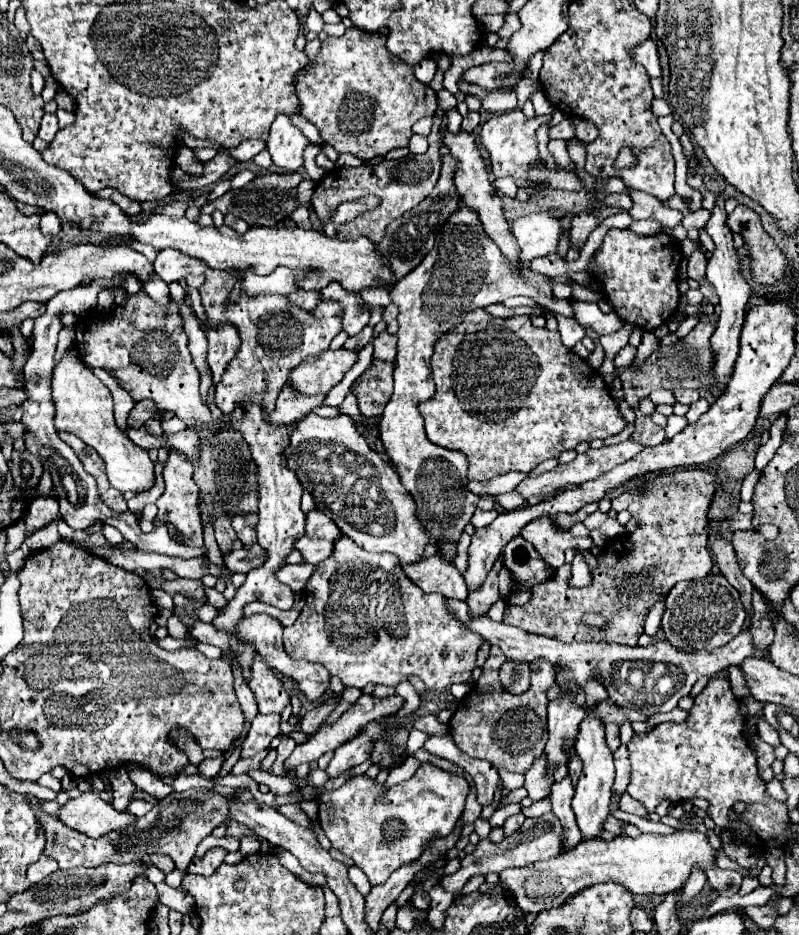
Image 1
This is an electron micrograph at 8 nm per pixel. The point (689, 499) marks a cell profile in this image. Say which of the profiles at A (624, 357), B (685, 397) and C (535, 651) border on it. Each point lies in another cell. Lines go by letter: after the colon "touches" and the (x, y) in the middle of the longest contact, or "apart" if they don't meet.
A: apart
B: apart
C: touches (564, 641)

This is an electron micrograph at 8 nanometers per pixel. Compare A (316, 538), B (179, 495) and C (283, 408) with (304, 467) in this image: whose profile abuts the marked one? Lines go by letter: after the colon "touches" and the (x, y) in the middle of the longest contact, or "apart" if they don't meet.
A: touches (330, 519)
B: apart
C: touches (299, 420)

